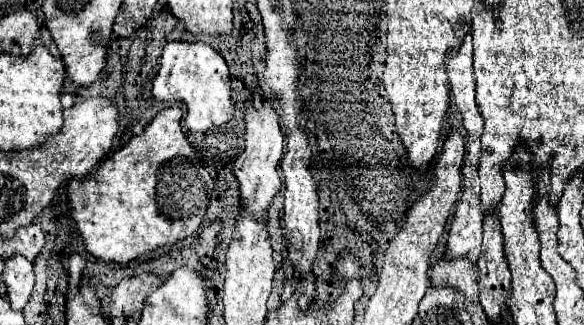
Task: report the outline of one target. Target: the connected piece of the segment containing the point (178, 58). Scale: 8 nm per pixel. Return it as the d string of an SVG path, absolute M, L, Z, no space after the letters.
M167 42L161 54L161 68L153 80L153 98L161 102L179 100L187 106L187 128L191 132L213 130L233 118L229 68L223 56L203 42Z

